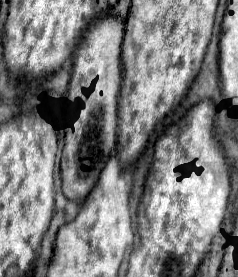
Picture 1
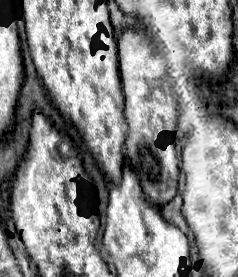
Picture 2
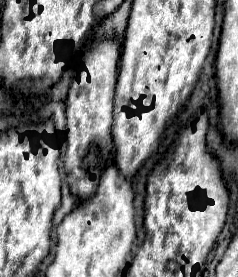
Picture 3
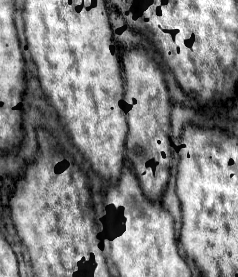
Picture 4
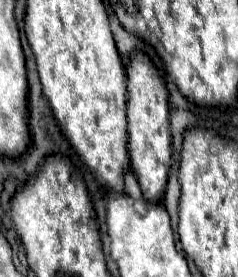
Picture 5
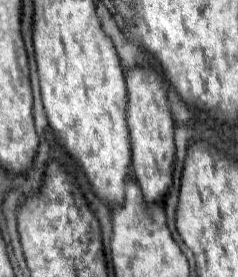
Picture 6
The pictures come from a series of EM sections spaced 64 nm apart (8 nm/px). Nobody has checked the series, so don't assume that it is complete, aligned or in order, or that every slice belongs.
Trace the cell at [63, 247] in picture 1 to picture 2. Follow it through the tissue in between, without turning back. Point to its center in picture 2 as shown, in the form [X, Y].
[151, 257]

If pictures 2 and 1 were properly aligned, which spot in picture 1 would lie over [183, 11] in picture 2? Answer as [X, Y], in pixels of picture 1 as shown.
[51, 17]

